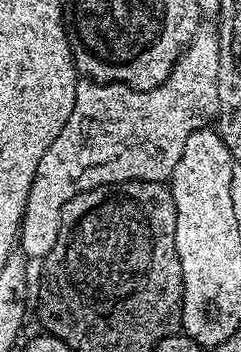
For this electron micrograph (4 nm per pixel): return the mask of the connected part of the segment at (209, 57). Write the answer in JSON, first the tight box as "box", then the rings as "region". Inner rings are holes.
{"box":[18,29,220,259],"region":[[[215,29],[197,30],[192,42],[185,48],[170,76],[153,90],[132,90],[120,82],[94,82],[80,80],[76,84],[74,112],[70,120],[58,132],[54,144],[46,148],[42,160],[38,160],[38,172],[30,184],[24,215],[20,221],[18,250],[25,259],[45,258],[58,240],[58,228],[62,208],[74,196],[99,186],[115,182],[162,182],[167,183],[174,172],[174,164],[182,157],[182,148],[194,132],[205,129],[217,121],[218,108],[218,64],[220,63],[220,40]]]}

